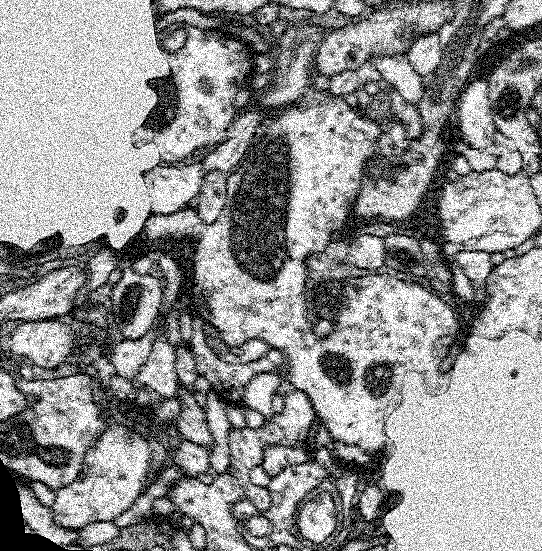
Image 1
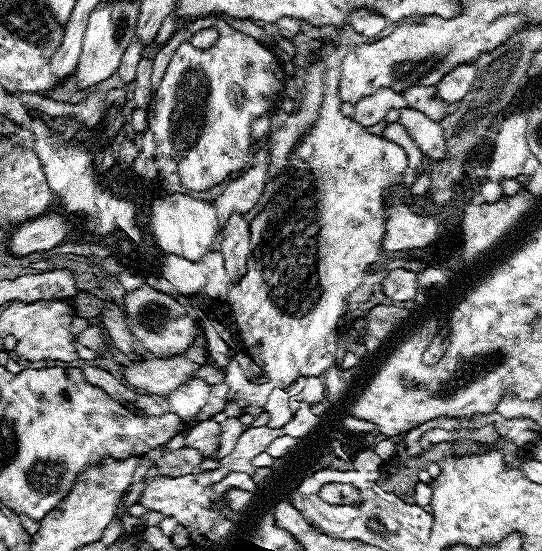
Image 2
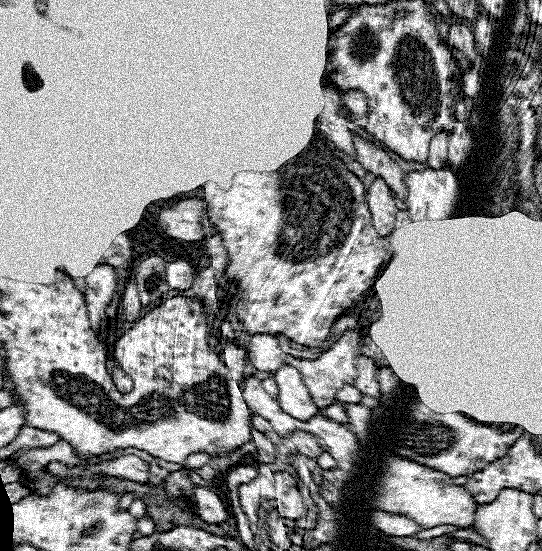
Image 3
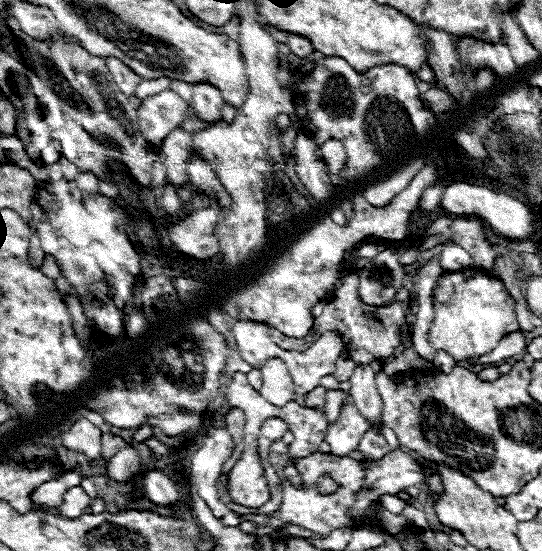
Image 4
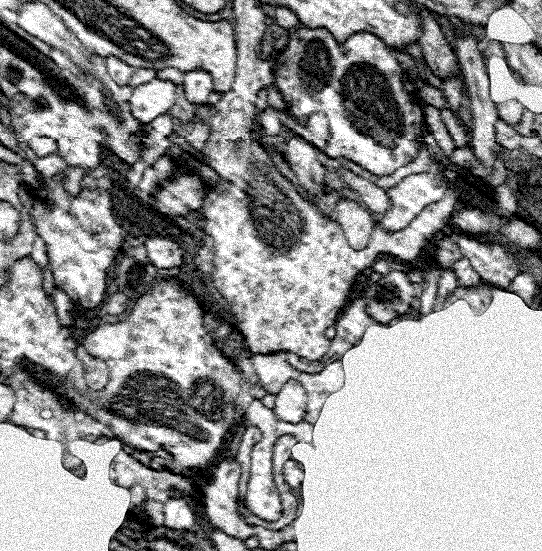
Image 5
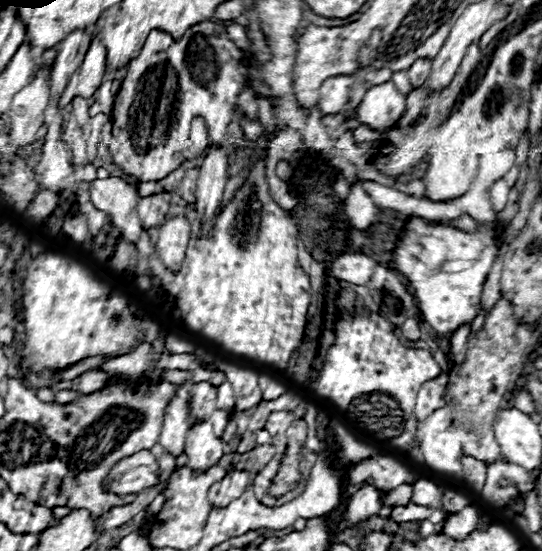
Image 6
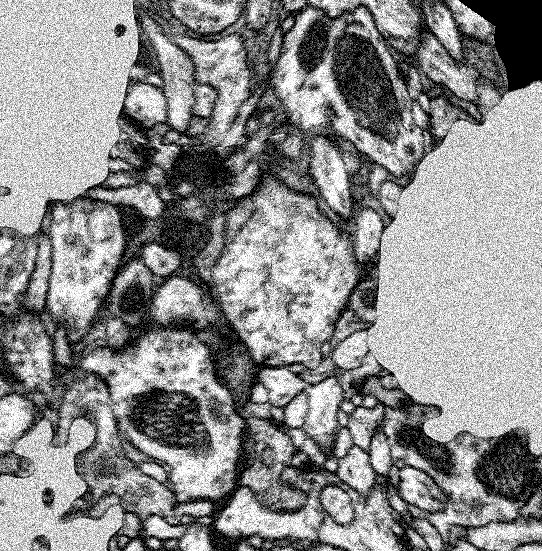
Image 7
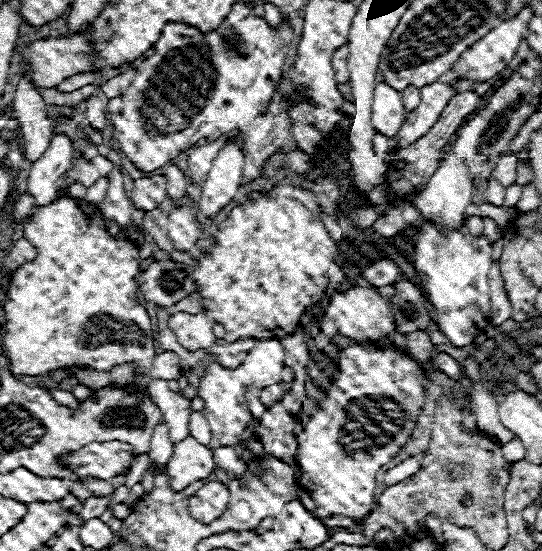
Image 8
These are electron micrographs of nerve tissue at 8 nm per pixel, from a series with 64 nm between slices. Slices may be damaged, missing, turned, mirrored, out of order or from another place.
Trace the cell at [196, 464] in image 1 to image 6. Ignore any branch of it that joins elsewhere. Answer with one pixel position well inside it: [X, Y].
[166, 464]

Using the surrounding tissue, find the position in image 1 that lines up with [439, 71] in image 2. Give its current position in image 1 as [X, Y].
[410, 48]

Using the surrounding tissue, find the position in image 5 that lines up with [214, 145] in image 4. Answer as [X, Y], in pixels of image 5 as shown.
[198, 121]

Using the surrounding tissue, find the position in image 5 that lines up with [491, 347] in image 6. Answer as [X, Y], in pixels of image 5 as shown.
[30, 323]

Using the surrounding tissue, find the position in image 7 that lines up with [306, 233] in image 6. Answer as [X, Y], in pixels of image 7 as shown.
[203, 225]

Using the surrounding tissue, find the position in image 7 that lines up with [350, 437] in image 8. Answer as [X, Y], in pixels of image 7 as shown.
[193, 431]

